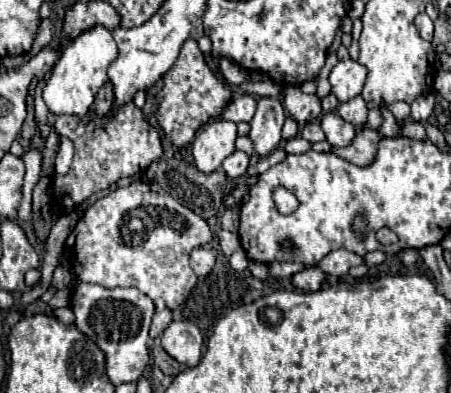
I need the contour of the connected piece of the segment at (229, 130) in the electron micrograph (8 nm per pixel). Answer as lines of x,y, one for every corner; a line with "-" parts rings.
211,122
203,126
193,140
195,166
203,174
215,172
221,162
235,152
235,122

